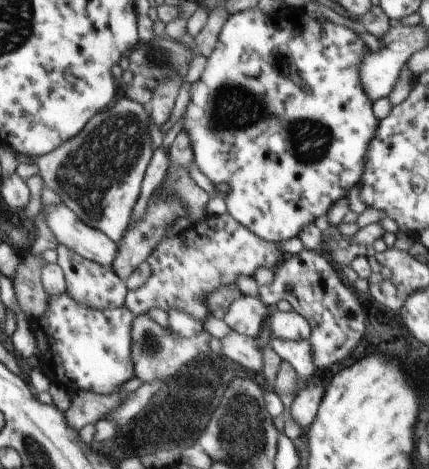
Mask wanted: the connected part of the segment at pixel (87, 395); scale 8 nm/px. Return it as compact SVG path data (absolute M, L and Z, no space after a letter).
M84 390L70 393L71 405L64 413L70 428L80 432L83 426L95 424L105 415L111 413L126 398L128 393L118 392L110 395L100 395Z

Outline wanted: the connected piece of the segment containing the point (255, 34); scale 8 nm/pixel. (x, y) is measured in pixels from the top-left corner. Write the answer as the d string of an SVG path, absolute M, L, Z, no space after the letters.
M258 6L231 14L222 26L218 42L214 46L214 52L208 56L206 66L202 70L202 76L192 84L190 88L190 103L186 108L182 130L188 134L190 144L194 148L194 162L198 165L200 172L204 173L215 185L228 184L226 196L226 208L235 222L249 228L254 235L267 242L280 243L298 236L300 228L314 223L316 218L326 214L326 210L340 198L348 195L348 190L359 182L366 158L370 150L370 140L377 133L377 126L380 126L372 110L372 100L366 94L365 86L362 86L360 75L360 64L362 58L370 52L368 46L354 30L340 24L332 24L327 20L320 20L306 16L306 12L296 12L294 26L280 26L268 18Z

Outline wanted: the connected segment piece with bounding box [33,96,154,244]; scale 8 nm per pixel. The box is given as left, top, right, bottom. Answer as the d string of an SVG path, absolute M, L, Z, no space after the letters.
M124 96L115 101L114 106L98 113L74 138L66 140L48 154L36 156L33 164L38 166L38 177L44 180L43 186L54 190L62 198L62 202L87 226L101 231L118 244L130 228L134 206L140 200L141 186L152 164L154 150L151 148L150 132L154 122L141 103Z

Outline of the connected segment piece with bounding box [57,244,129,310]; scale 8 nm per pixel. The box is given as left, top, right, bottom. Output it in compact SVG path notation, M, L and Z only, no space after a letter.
M62 244L58 245L57 253L57 262L60 264L64 276L66 276L66 291L78 304L91 310L118 309L124 305L129 290L125 286L125 282L118 278L111 267L104 267L83 258Z

